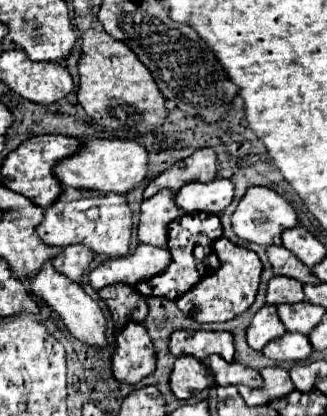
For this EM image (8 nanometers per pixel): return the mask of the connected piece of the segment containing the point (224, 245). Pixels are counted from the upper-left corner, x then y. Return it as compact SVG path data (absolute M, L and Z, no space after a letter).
M220 237L214 243L214 251L220 259L220 269L214 275L208 275L206 279L202 279L194 289L190 289L188 293L184 293L182 297L178 297L178 309L182 313L190 313L194 311L194 319L198 323L216 323L216 321L230 321L234 317L238 317L240 313L244 313L256 299L256 291L258 291L258 283L260 283L260 273L262 273L262 263L258 259L258 255L246 247L238 247L234 245L230 239Z

